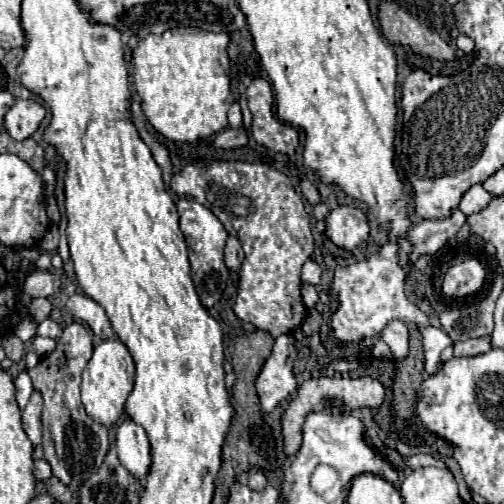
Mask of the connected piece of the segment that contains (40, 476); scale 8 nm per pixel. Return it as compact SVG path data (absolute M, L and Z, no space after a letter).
M36 460L34 462L34 478L40 482L40 480L48 480L52 476L50 472L50 466L46 460Z

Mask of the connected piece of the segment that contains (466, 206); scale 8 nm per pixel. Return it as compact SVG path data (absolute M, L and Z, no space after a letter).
M476 184L476 186L470 186L470 188L464 192L458 208L460 208L466 216L470 216L470 214L476 214L476 212L484 210L490 200L492 200L492 194L488 194L488 192L482 188L482 184Z

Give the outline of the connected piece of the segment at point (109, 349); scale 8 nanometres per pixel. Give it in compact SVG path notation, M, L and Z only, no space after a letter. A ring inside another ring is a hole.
M118 336L102 340L94 346L92 358L82 372L82 402L86 412L102 426L112 426L124 412L124 404L134 386L134 362L128 348L118 340Z

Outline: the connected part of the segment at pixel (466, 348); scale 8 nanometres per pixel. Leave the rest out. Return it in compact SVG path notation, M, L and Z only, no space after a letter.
M474 338L474 340L454 344L454 354L456 356L476 356L476 354L488 352L490 348L492 348L490 338Z

